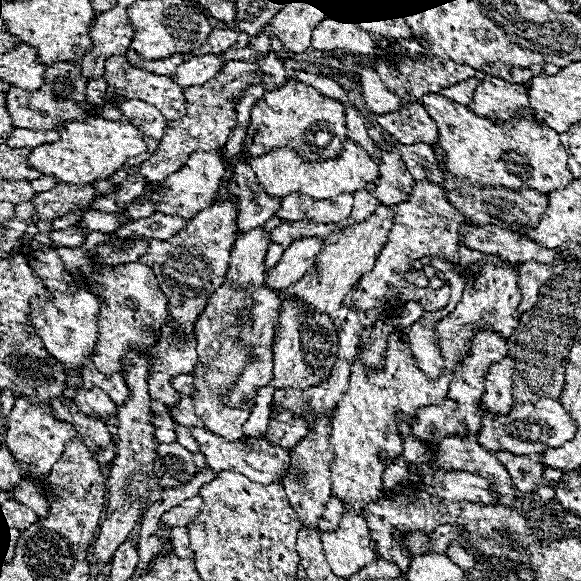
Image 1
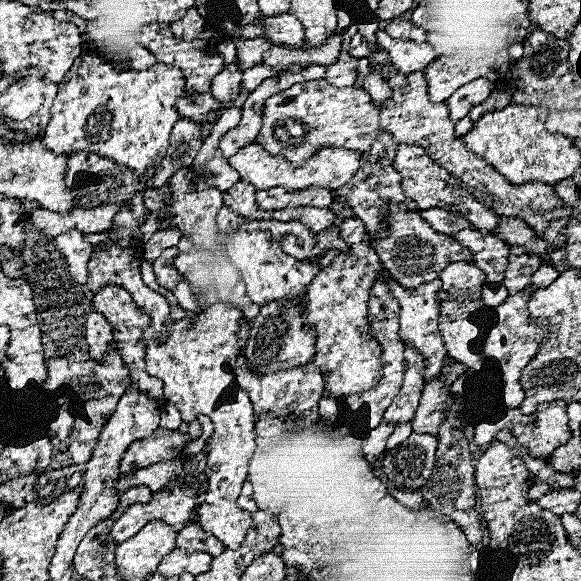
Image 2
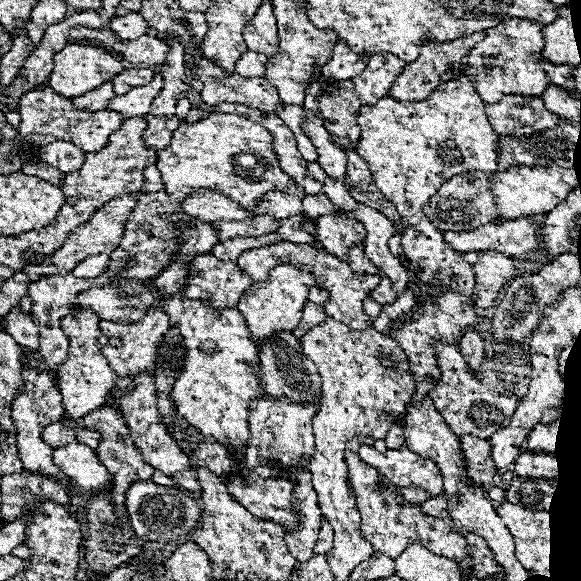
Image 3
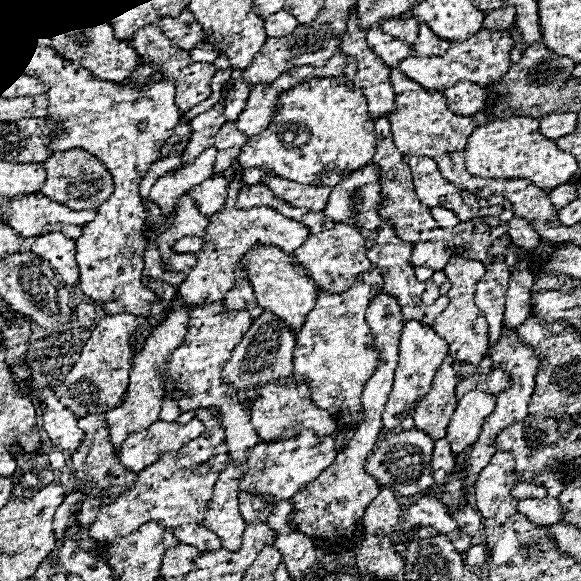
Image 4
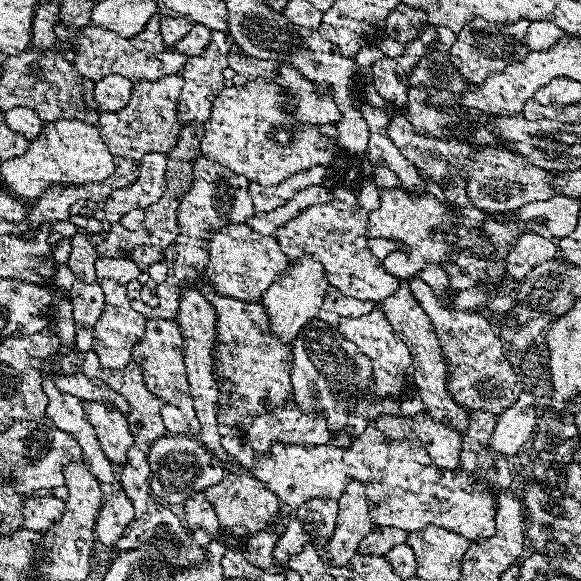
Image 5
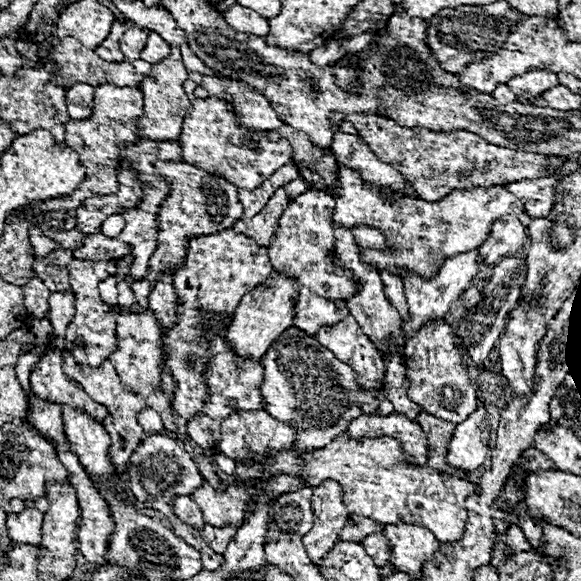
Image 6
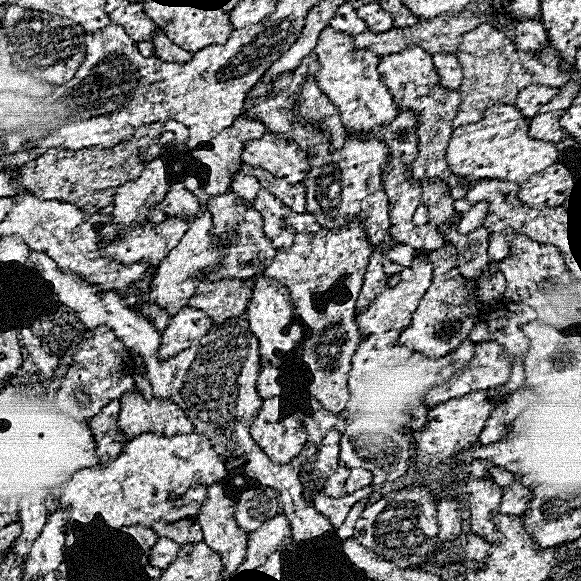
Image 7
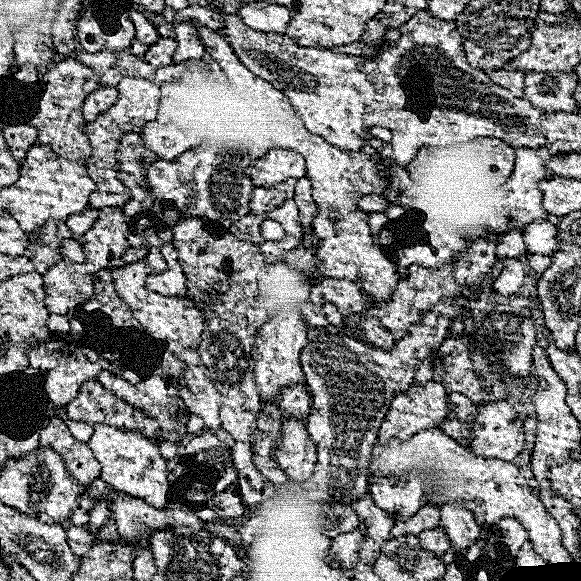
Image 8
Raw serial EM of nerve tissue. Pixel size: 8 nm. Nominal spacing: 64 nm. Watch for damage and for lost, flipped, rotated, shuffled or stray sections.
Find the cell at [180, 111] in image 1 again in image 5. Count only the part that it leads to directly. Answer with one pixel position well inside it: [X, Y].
[99, 52]

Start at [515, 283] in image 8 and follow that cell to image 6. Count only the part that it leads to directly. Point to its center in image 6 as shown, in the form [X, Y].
[471, 298]

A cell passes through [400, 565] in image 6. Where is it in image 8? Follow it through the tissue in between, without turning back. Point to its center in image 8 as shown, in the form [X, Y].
[461, 525]

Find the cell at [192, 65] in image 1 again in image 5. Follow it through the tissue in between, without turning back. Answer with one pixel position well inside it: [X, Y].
[199, 39]

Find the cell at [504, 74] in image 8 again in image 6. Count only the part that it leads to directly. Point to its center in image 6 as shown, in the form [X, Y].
[503, 95]

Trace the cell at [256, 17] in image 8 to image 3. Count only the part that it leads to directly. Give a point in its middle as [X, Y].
[253, 65]

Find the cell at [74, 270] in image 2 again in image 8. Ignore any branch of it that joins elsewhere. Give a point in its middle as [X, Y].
[541, 237]

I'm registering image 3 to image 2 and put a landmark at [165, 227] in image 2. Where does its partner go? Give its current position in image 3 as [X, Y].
[381, 254]

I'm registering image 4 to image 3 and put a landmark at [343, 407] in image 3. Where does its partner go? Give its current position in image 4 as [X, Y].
[218, 382]

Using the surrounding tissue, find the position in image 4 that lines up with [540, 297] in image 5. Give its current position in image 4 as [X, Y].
[43, 298]

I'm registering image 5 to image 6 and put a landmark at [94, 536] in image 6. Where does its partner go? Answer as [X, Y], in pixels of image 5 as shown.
[116, 528]

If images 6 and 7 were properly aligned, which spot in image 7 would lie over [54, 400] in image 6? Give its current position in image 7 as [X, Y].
[490, 381]

